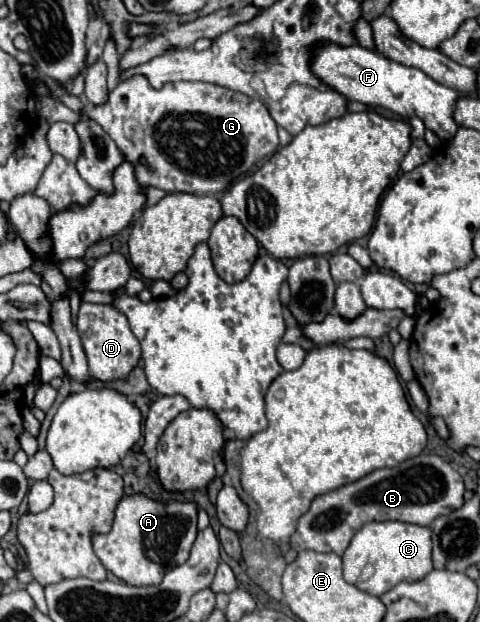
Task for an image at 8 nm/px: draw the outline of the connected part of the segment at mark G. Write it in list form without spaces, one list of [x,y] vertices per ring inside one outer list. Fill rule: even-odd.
[[[136,74],[122,80],[108,94],[104,104],[92,106],[88,118],[98,122],[116,142],[122,156],[134,164],[134,176],[140,186],[154,186],[166,192],[218,194],[238,180],[238,176],[248,174],[258,160],[272,156],[278,148],[276,122],[260,100],[208,82],[166,82],[156,90],[142,74]],[[140,158],[144,158],[146,164],[140,164]]]

